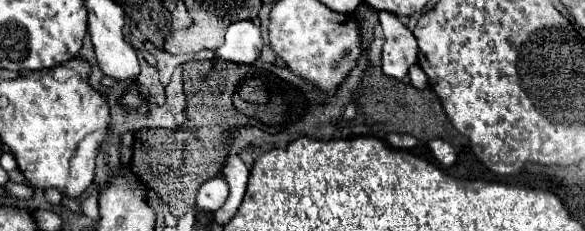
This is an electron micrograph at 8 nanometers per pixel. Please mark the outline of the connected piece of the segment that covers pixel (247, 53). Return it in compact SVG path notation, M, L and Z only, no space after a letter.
M251 19L237 21L227 27L225 43L217 49L217 57L249 65L261 55L263 45L265 43L261 37L261 27L257 23L253 23Z

